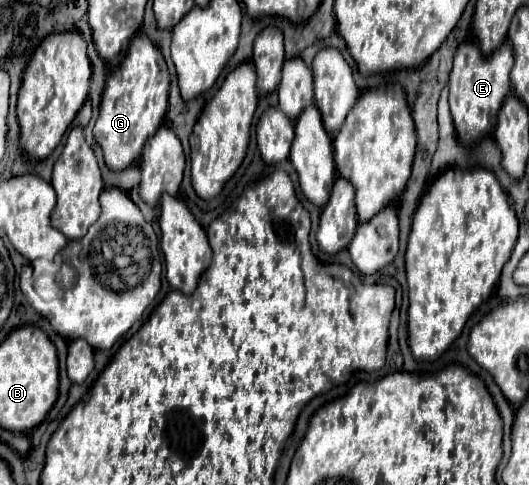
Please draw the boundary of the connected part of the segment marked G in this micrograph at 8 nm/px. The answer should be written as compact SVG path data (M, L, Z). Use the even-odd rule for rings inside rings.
M139 33L133 37L129 51L127 51L125 59L121 61L121 65L117 69L113 69L113 73L107 77L107 85L105 85L101 105L99 105L99 119L93 129L95 141L103 149L103 157L105 157L105 163L109 169L121 171L121 169L133 165L135 161L139 161L145 141L163 123L163 117L167 111L167 97L169 97L169 71L167 71L165 59L163 59L161 51L143 33Z

